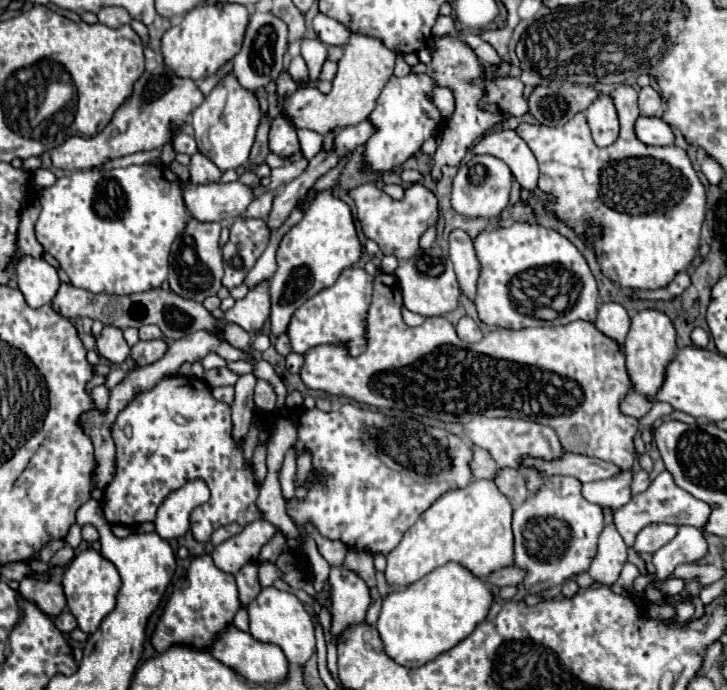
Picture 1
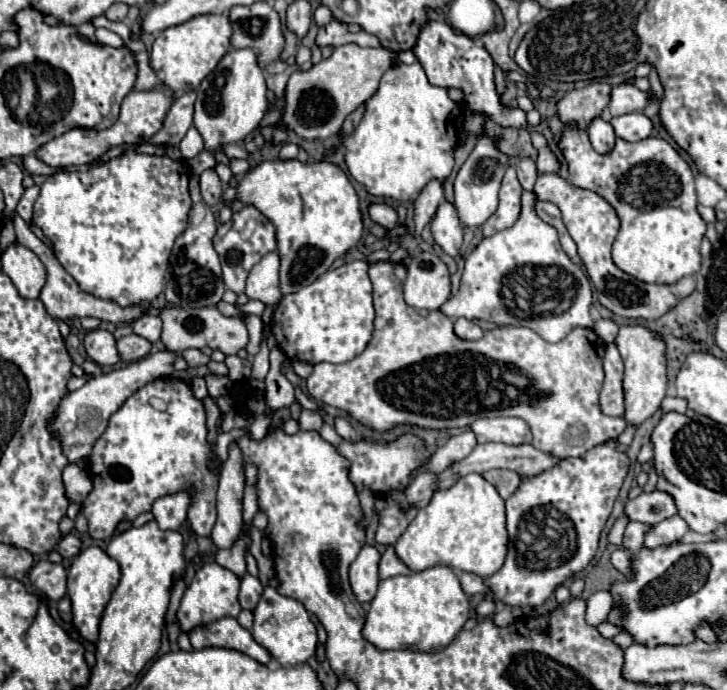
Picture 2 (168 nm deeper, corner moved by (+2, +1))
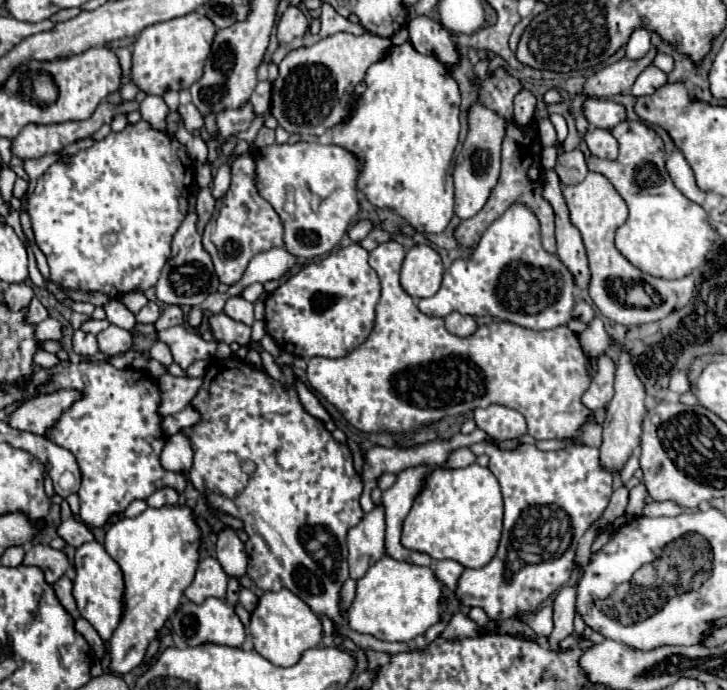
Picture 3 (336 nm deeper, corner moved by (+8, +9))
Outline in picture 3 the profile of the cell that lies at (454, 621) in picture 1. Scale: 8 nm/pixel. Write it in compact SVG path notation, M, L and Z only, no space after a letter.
M383 556L379 562L375 562L369 568L369 572L361 580L357 580L357 598L353 600L351 608L347 610L347 622L349 622L351 630L361 632L361 634L371 634L379 640L409 642L409 640L417 638L419 634L423 634L429 626L433 626L441 620L443 610L445 610L445 602L441 602L441 598L443 598L443 588L439 584L433 568L413 566L409 562L401 562L401 560Z

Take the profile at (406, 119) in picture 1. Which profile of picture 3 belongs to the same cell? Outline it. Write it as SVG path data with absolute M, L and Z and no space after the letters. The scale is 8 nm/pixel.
M409 42L393 46L381 62L375 62L365 76L367 90L359 96L351 116L331 128L333 144L351 152L359 162L357 186L365 192L367 200L377 208L391 208L403 216L417 232L441 234L453 218L453 178L451 178L451 158L459 136L459 106L461 94L457 82L451 78L449 70L429 58L417 54Z

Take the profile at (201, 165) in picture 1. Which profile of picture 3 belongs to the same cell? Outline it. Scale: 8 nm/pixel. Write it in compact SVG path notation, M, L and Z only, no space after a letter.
M199 188L199 194L197 194L197 206L195 206L197 216L199 216L199 226L197 226L199 230L203 230L205 224L209 222L209 218L213 216L215 204L217 204L217 200L213 198L211 188Z

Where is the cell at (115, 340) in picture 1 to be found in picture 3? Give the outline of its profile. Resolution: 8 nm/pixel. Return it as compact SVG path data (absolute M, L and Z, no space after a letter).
M75 330L73 334L73 350L85 358L91 358L99 352L99 344L97 344L97 336L95 334L87 334L83 330Z

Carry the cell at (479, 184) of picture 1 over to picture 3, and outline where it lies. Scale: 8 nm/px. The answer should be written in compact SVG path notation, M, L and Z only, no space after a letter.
M473 102L467 112L467 138L461 154L455 160L453 180L455 180L455 214L461 220L475 216L489 200L491 190L499 180L499 156L505 132L509 128L509 120L501 118L493 110L485 108L481 102Z

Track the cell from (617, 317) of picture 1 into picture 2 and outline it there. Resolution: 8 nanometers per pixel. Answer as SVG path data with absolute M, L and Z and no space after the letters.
M599 320L595 322L595 334L599 334L607 344L611 344L615 340L615 334L617 334L617 324L611 322L611 320Z

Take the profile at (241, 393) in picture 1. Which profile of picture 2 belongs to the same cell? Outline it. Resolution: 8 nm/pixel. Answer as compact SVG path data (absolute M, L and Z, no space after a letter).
M231 444L229 460L223 464L217 488L217 522L211 538L217 548L231 548L243 530L243 458L241 450Z

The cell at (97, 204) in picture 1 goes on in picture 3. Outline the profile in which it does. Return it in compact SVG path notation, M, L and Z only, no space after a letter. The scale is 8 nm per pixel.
M143 120L73 154L69 164L53 164L37 180L29 198L35 242L49 262L51 280L71 290L103 292L109 298L145 292L155 286L171 254L171 238L187 214L191 182L193 162L185 148L175 136L157 132Z

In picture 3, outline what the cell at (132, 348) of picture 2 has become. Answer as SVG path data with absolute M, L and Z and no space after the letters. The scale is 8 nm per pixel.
M109 326L107 330L97 334L99 350L105 356L117 356L123 352L129 352L133 348L133 334L129 330L123 330L119 326Z

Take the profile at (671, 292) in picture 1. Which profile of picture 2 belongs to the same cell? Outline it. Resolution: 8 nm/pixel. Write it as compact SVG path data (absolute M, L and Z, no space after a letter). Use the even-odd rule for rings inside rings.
M556 173L539 176L533 191L537 192L539 200L551 200L559 206L561 216L563 216L563 224L565 224L567 232L571 234L571 238L575 240L575 244L579 248L579 256L585 264L589 280L593 282L593 286L597 290L597 300L601 302L603 308L607 308L613 314L627 318L627 320L643 318L647 322L653 322L657 318L661 318L663 314L667 314L667 310L675 308L679 304L679 300L687 298L695 290L695 278L693 276L685 276L677 284L669 284L669 286L643 284L643 282L631 278L629 274L625 274L623 270L619 270L615 266L615 262L611 258L611 246L613 246L615 236L621 228L621 222L619 222L619 216L615 214L615 208L603 196L595 194L593 190L583 190L583 188L571 186L569 180L561 178ZM627 284L637 286L637 290L641 290L643 296L637 298L637 294L627 294L625 292Z

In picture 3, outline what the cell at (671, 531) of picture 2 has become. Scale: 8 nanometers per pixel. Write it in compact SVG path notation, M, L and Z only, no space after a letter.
M651 502L643 508L643 516L679 516L683 512L675 502Z

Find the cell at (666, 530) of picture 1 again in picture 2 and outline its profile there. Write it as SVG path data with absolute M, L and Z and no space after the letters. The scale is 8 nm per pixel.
M629 522L625 528L625 536L623 536L623 548L625 550L639 550L643 548L643 536L647 532L647 526L641 522Z

